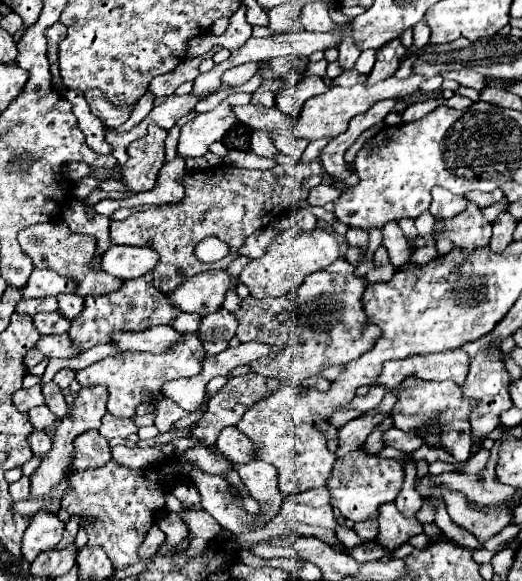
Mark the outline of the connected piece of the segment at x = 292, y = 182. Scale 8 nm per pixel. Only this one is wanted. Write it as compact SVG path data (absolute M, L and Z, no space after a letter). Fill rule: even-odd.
M320 161L292 163L288 165L288 175L280 169L274 171L250 171L238 169L234 165L216 165L204 171L194 171L184 177L186 195L180 205L162 205L162 209L136 211L124 221L110 223L110 243L116 245L142 245L158 251L160 261L154 273L154 285L162 293L172 293L182 281L190 279L196 273L208 269L226 269L236 257L236 249L244 245L246 237L258 229L270 225L270 221L280 213L286 215L292 211L298 199L306 199L308 191L314 185L324 181L324 169ZM204 237L218 237L228 243L230 253L216 263L202 263L194 257L194 247Z

